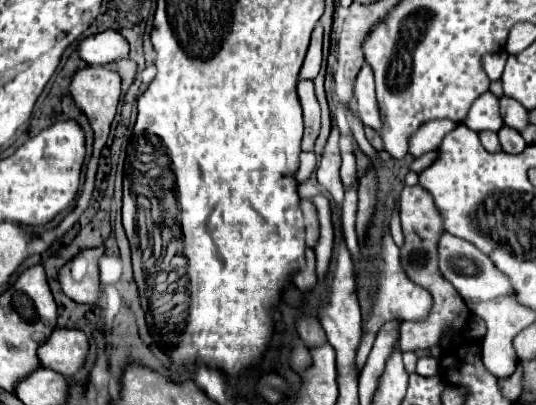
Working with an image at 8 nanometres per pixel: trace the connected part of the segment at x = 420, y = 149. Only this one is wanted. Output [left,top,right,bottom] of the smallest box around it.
[409,120,457,158]

